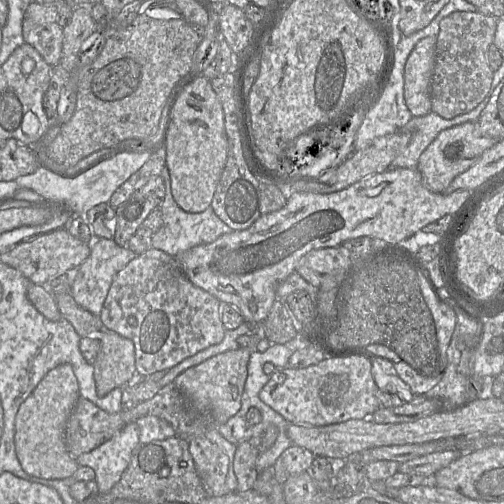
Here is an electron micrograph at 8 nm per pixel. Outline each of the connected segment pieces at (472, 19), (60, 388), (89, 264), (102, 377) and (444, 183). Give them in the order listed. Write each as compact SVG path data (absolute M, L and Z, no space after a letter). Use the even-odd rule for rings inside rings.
M455 11L440 21L430 83L431 112L452 119L470 112L487 96L494 74L487 62L487 49L493 43L496 27L495 17L474 12Z
M60 364L44 376L21 404L15 421L16 453L21 466L31 476L65 479L75 475L79 464L68 451L65 426L79 397L79 384L73 367L70 364Z
M95 238L89 256L75 270L70 294L81 307L99 316L115 276L136 256L128 247L119 246L113 239Z
M103 329L99 336L86 336L86 337L98 337L101 341L100 351L97 355L95 362L93 363L93 365L94 365L94 378L95 378L96 388L97 388L98 394L100 396L105 396L106 394L108 394L110 391L112 391L115 388L124 388L125 386L127 386L127 384L131 381L133 376L137 373L136 366L135 366L135 347L134 347L133 341L119 335L118 333L116 333L114 331L107 330L107 329Z
M476 121L442 130L419 157L417 170L422 175L424 186L434 193L444 193L454 178L473 166L483 152L498 141L483 136Z

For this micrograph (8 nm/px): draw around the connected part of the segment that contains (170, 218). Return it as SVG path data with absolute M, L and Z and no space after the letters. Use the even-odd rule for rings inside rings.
M166 175L163 180L165 184L165 197L159 206L163 217L163 226L152 234L152 248L162 250L176 257L192 247L211 243L220 236L233 231L216 215L211 207L201 213L189 213L181 209L172 195L170 175Z

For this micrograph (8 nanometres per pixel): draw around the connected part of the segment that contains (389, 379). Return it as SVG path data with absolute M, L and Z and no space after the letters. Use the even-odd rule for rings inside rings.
M374 355L369 357L372 362L372 375L378 388L396 393L404 402L424 397L412 391L410 386L399 377L391 361Z

